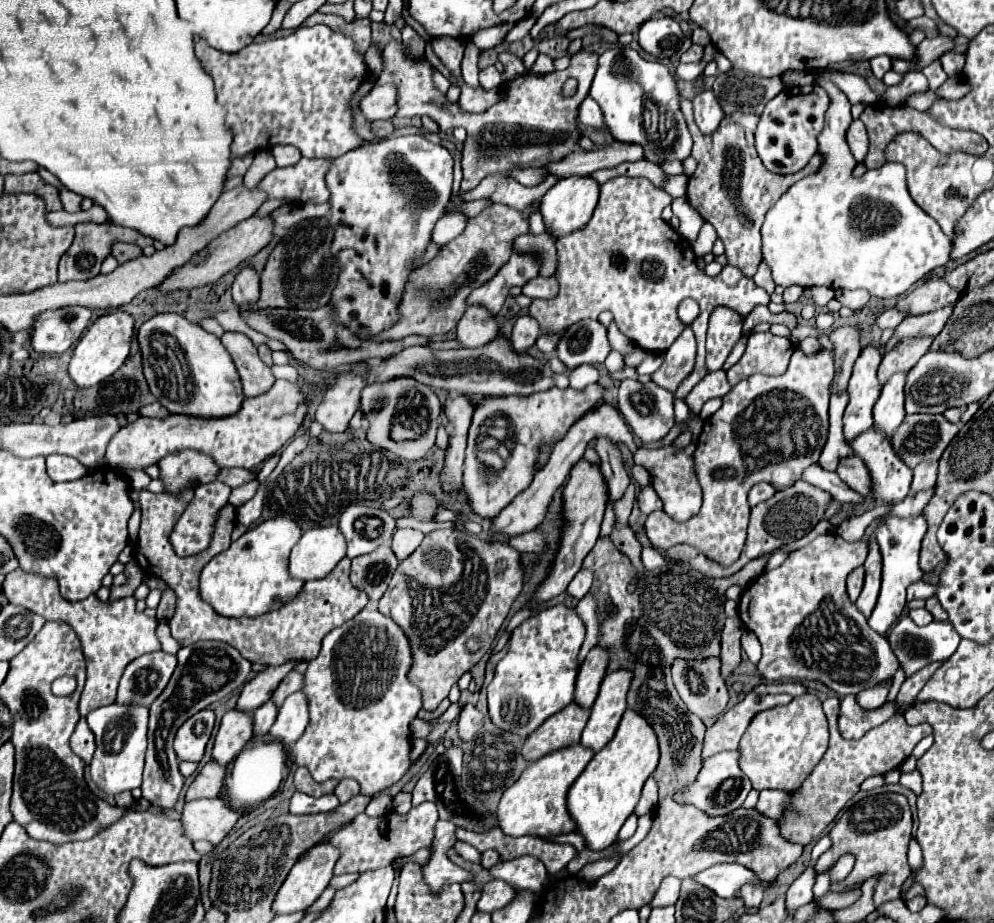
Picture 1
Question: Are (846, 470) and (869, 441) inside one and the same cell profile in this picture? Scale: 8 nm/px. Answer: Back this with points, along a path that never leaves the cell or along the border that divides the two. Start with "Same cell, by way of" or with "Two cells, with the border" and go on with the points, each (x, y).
Two cells, with the border (855, 455), (858, 455), (863, 460), (863, 463), (866, 463), (867, 469), (869, 470), (872, 487), (871, 494)

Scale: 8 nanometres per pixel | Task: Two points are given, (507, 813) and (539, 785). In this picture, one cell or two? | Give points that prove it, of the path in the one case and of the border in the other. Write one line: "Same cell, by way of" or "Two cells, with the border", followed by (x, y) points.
Same cell, by way of (526, 805)

